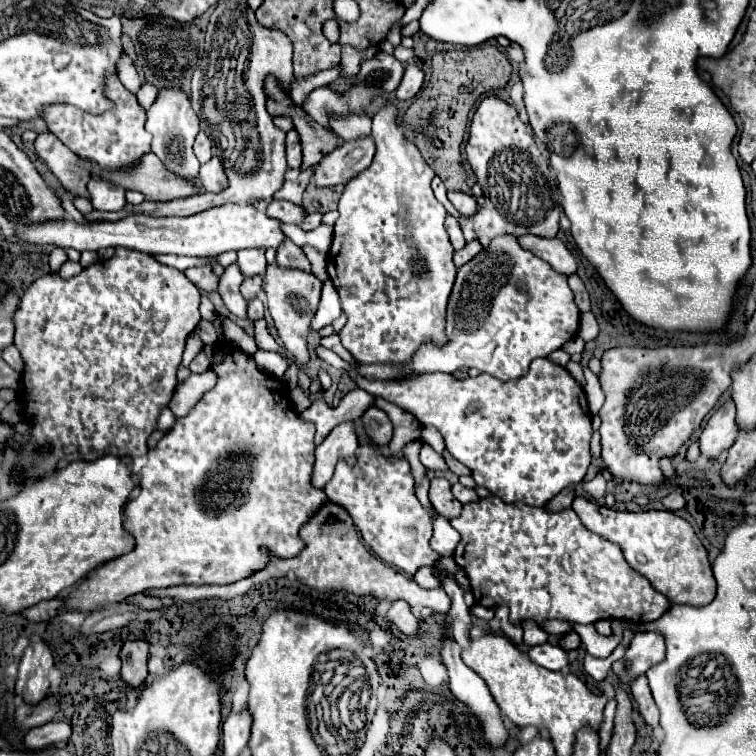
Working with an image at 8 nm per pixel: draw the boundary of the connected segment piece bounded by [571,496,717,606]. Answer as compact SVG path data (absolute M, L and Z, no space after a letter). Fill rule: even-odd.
M577 496L571 504L581 522L603 538L619 544L627 562L647 576L651 586L665 594L673 604L691 604L705 606L715 598L715 578L705 546L699 542L693 526L669 510L651 510L651 512L617 512L607 506L597 504Z

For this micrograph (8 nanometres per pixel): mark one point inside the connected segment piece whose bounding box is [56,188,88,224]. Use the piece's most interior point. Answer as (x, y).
(71, 213)

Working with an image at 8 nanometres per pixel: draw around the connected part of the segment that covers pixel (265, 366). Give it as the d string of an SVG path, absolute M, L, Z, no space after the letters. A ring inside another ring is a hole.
M257 350L257 364L263 372L267 372L269 376L281 380L283 374L289 368L289 360L285 356L281 356L279 352L267 352L267 350Z

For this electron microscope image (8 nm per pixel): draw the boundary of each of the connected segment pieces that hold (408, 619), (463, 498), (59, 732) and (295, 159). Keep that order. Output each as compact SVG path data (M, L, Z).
M395 600L387 612L387 618L407 636L415 636L419 632L419 624L417 618L411 614L409 604L403 600Z
M453 484L451 486L451 490L453 490L453 494L455 494L455 498L461 502L461 504L465 504L465 502L471 502L471 500L479 500L479 496L475 494L475 490L471 490L471 488L465 488L463 484Z
M47 722L43 726L37 726L37 728L31 728L25 736L25 746L31 748L31 750L43 750L51 744L57 744L61 740L67 740L71 736L73 728L69 722Z
M291 130L285 136L285 156L287 156L287 164L293 170L301 168L301 144L299 144L299 136Z

